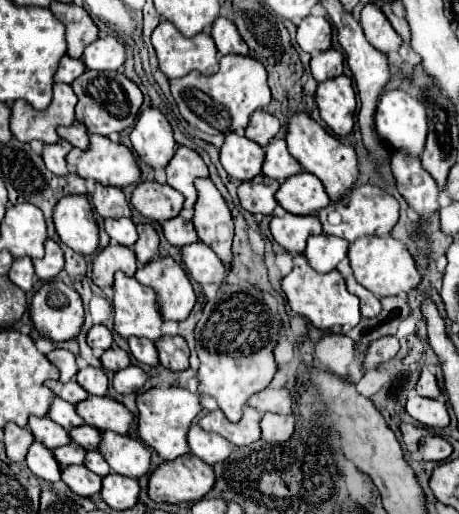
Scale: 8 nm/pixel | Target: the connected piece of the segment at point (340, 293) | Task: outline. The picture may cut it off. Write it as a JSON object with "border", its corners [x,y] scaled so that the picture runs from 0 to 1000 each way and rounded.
{"border":[[[660,494],[643,498],[643,518],[638,525],[612,545],[612,560],[625,576],[625,588],[634,603],[660,619],[673,619],[686,638],[695,642],[721,642],[730,634],[760,642],[782,630],[786,611],[782,611],[782,580],[756,568],[752,545],[739,533],[739,525],[721,525],[712,533],[699,533],[682,525]]]}

